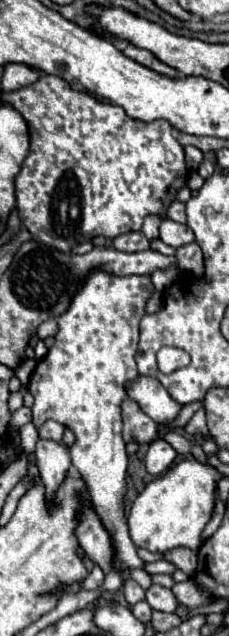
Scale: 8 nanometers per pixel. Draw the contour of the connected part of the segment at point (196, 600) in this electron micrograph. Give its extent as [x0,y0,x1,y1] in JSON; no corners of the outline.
[171,582,211,608]

